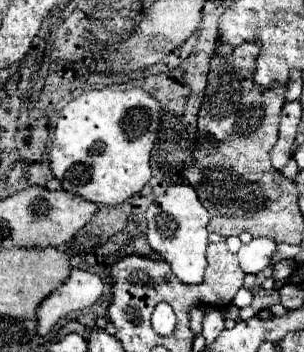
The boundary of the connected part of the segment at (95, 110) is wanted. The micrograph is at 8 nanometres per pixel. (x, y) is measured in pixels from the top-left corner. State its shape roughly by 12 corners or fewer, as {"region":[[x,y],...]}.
{"region":[[92,90],[58,112],[62,190],[116,206],[150,180],[160,104]]}

